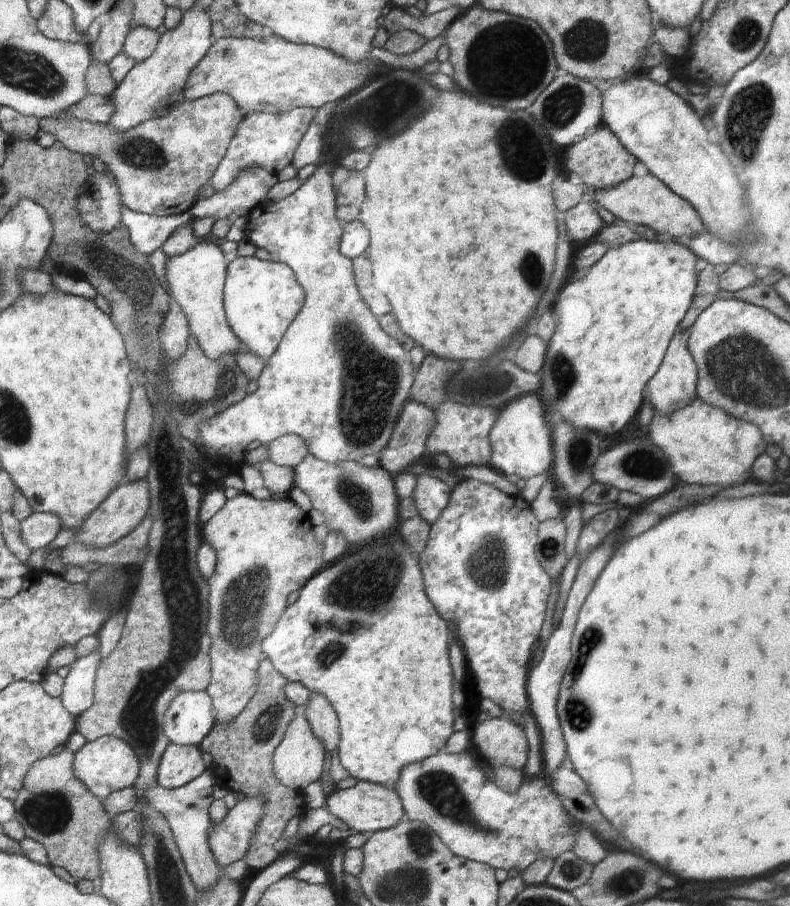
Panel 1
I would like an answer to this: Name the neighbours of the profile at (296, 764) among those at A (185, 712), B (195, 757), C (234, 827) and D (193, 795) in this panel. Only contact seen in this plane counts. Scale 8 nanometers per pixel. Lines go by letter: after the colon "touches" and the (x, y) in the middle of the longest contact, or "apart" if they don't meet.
A: apart
B: apart
C: apart
D: apart

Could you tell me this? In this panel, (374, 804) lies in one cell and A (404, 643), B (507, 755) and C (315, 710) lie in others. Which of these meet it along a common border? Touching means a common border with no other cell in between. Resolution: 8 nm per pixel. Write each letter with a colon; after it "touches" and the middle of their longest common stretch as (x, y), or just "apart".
A: touches (376, 782)
B: apart
C: apart

